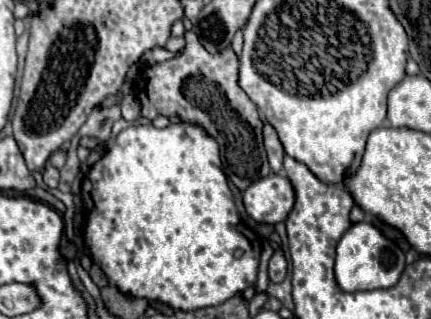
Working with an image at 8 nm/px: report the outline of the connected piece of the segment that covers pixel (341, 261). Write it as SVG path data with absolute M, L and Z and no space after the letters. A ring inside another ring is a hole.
M367 222L353 224L341 238L335 258L335 280L343 292L391 288L405 270L405 254L397 244L387 240L375 226Z

